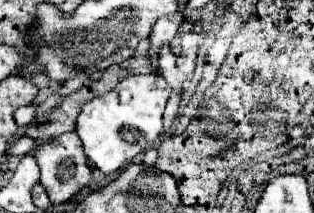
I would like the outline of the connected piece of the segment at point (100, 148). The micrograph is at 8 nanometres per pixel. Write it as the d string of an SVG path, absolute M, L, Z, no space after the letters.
M153 71L147 75L125 77L115 89L89 101L77 117L77 135L83 141L83 149L91 165L105 175L117 173L139 153L143 153L147 143L157 141L157 137L163 133L163 111L169 95L169 83L161 73Z

